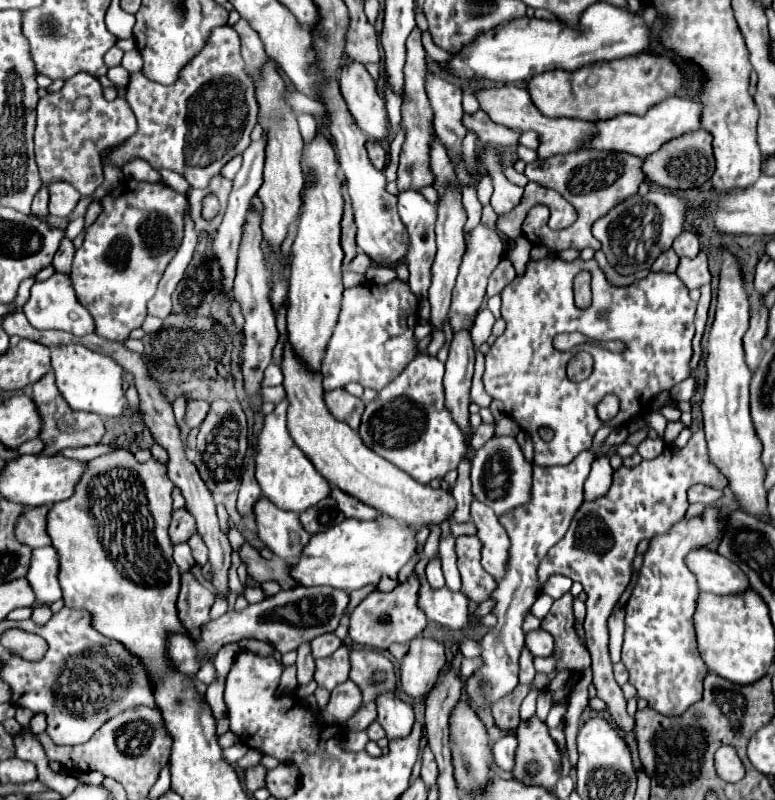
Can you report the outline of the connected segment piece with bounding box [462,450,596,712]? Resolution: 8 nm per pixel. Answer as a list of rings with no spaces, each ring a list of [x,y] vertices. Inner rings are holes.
[[[588,450],[588,452],[580,452],[568,466],[556,466],[556,468],[534,466],[532,502],[500,516],[500,524],[506,528],[512,546],[510,546],[508,572],[502,580],[498,580],[496,590],[490,595],[491,599],[496,600],[492,613],[497,617],[497,624],[488,636],[480,638],[482,666],[472,676],[466,678],[462,690],[462,694],[466,696],[464,700],[476,712],[490,710],[494,702],[498,702],[518,686],[518,658],[524,648],[522,622],[526,610],[534,604],[534,600],[540,594],[536,570],[544,554],[560,538],[564,538],[572,514],[584,502],[584,480],[590,474],[590,466],[594,458],[596,458],[594,452]]]

